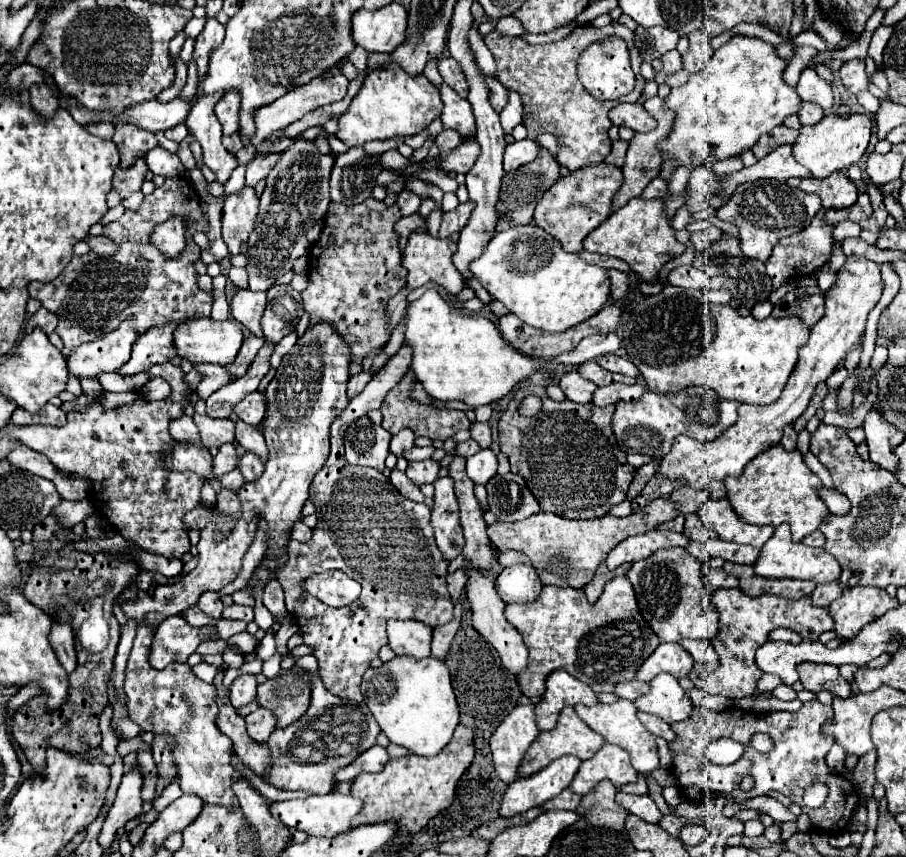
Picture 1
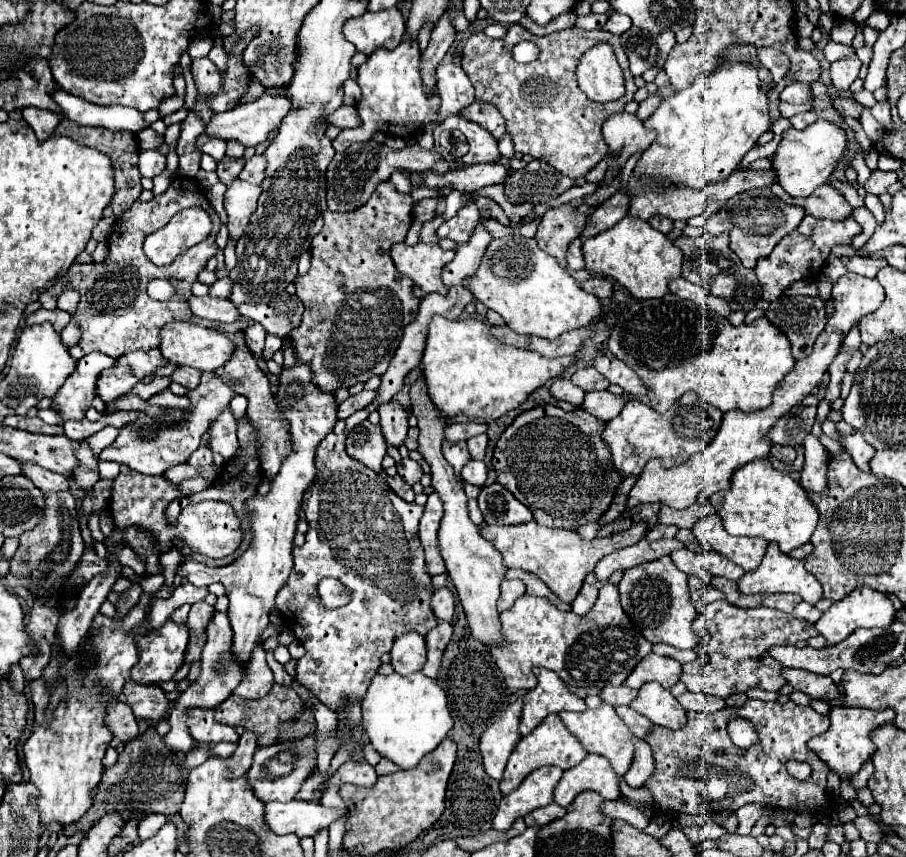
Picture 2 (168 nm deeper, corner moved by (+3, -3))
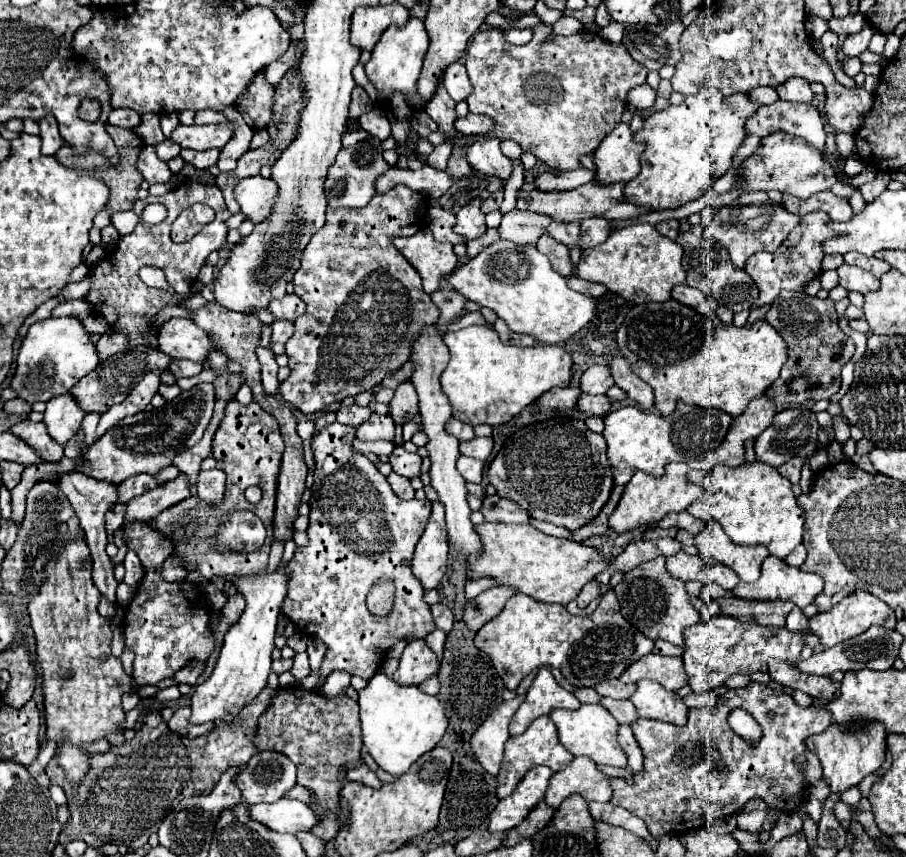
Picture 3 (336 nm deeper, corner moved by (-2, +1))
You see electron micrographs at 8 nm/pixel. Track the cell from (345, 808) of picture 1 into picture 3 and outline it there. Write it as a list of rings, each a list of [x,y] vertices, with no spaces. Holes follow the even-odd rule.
[[[282,798],[274,804],[254,804],[250,806],[250,816],[260,824],[266,824],[270,830],[290,834],[310,830],[318,824],[318,816],[308,804],[290,798]]]

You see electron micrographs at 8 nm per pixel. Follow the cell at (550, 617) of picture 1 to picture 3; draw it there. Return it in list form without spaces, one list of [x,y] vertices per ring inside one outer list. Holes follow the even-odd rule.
[[[614,590],[602,594],[598,608],[588,616],[572,616],[560,604],[516,594],[506,602],[502,614],[476,632],[474,642],[490,656],[508,690],[516,690],[518,684],[540,666],[558,668],[572,686],[596,686],[602,680],[620,678],[628,666],[654,650],[654,642],[620,614]]]

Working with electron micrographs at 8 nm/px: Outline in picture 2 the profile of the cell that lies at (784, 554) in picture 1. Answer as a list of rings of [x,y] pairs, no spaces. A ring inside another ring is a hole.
[[[769,544],[767,554],[765,554],[761,566],[759,566],[755,572],[745,574],[745,576],[737,582],[737,586],[739,586],[739,592],[741,592],[741,594],[759,594],[759,592],[761,592],[761,594],[765,594],[765,592],[769,592],[769,594],[775,594],[775,592],[799,594],[799,596],[801,596],[805,602],[809,602],[809,604],[815,604],[815,602],[821,600],[821,596],[823,596],[821,584],[817,582],[815,576],[811,576],[811,574],[803,568],[803,562],[801,562],[801,560],[795,560],[795,558],[789,558],[787,554],[783,554],[777,544]]]

